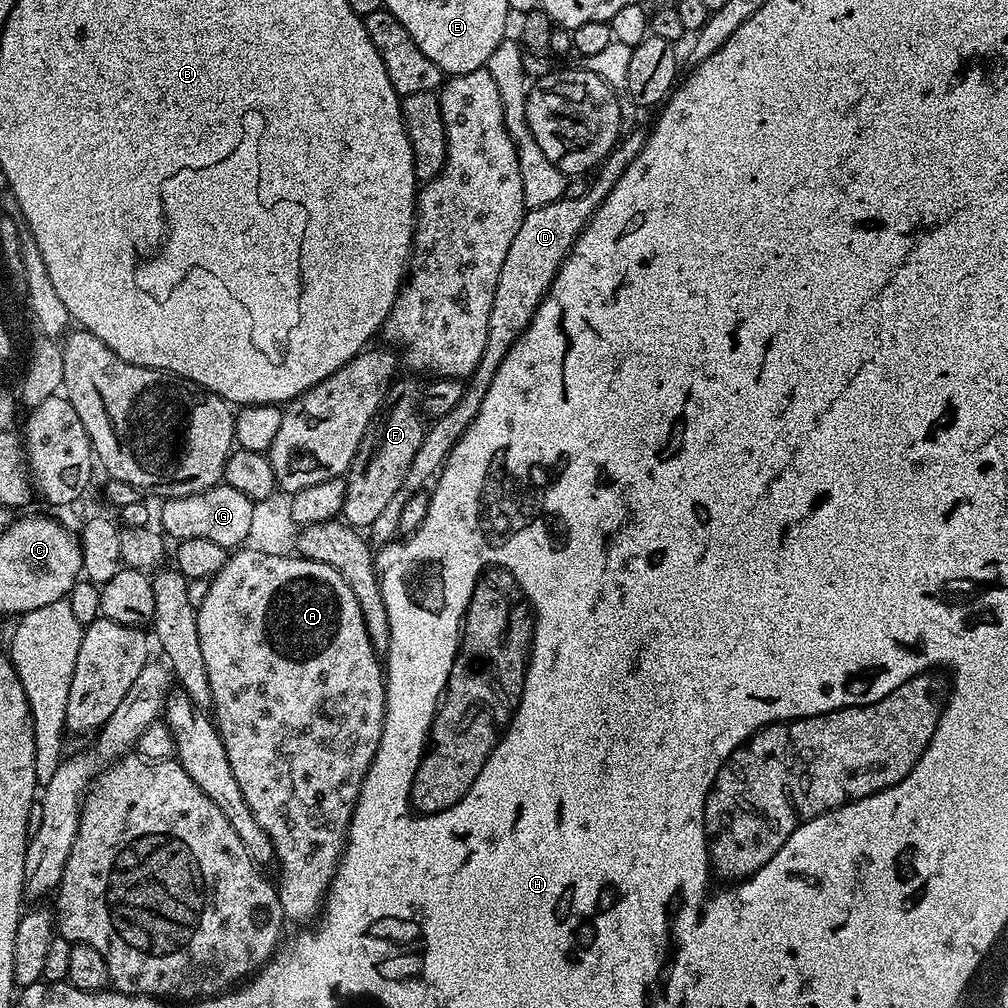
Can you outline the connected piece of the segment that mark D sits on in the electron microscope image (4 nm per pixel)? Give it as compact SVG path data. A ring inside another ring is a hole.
M639 128L633 129L632 131L634 132L629 135L627 133L617 141L616 147L612 149L611 154L607 156L597 169L595 173L595 176L597 176L593 180L590 188L582 196L578 198L565 196L559 199L558 202L552 202L548 206L536 207L525 211L522 225L519 226L518 232L510 244L509 253L506 254L506 259L502 264L498 287L495 290L494 303L490 310L490 321L487 326L486 350L483 351L482 358L475 371L472 373L471 377L467 379L463 396L458 400L457 405L450 410L449 414L437 417L425 431L423 444L418 448L414 456L414 461L410 464L408 475L403 479L401 491L405 495L409 496L416 492L421 492L428 486L426 485L428 480L430 479L430 482L439 473L440 468L443 467L444 461L448 458L449 450L456 444L458 437L466 431L470 422L477 416L477 412L481 408L482 399L486 396L490 382L493 381L493 376L497 372L498 365L501 364L502 358L508 353L509 346L528 328L533 314L536 313L537 306L544 299L548 288L556 277L556 272L560 268L561 262L564 261L568 253L570 253L571 248L575 244L575 240L580 236L580 232L585 225L588 224L589 218L593 216L598 206L609 196L610 190L617 185L619 178L626 170L626 166L641 152L646 134L644 130L640 131L638 129Z

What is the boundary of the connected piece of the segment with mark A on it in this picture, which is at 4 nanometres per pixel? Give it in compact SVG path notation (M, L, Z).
M244 546L233 551L222 566L222 570L218 570L216 575L207 581L208 589L205 590L201 600L199 597L196 608L198 646L202 648L202 662L206 664L206 678L210 682L212 695L210 712L222 738L226 758L230 758L230 770L234 770L234 782L238 782L238 790L242 790L242 798L246 798L246 806L250 806L258 826L266 830L276 851L276 860L278 865L280 864L278 891L282 910L289 921L308 919L311 921L321 911L324 897L328 895L328 886L332 883L336 865L344 853L344 842L348 839L348 823L352 821L352 811L360 796L360 787L378 750L378 742L382 738L386 672L382 667L381 657L372 648L370 634L366 634L362 606L358 604L358 598L354 590L350 590L346 578L342 578L342 574L338 574L334 566L326 566L326 562L307 560L299 554L275 556L272 552L259 552L256 548L248 547Z

